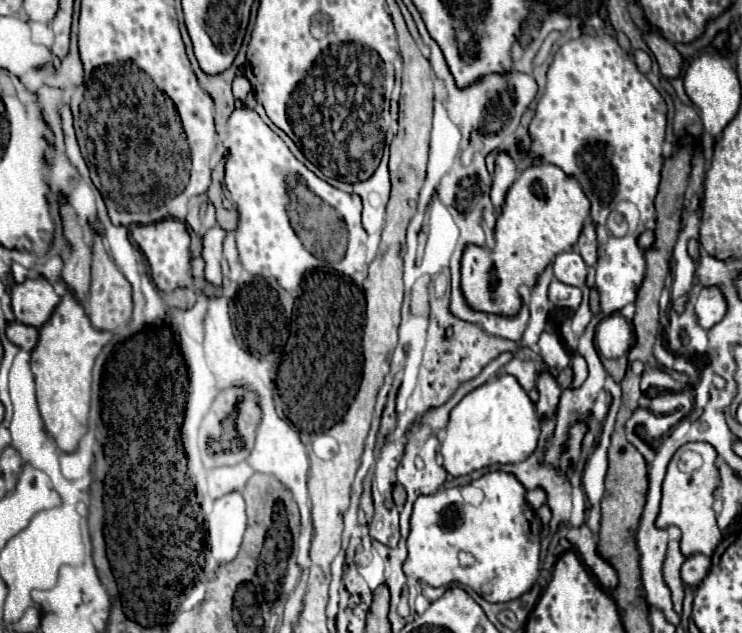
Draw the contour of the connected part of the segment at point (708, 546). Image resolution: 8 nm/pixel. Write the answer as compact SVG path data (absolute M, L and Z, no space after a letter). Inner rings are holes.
M686 443L684 447L678 449L678 453L674 453L674 457L668 465L668 473L664 477L664 483L662 483L662 505L660 505L656 525L662 529L668 525L676 525L682 529L680 551L684 557L694 555L694 553L712 555L712 551L720 543L722 535L720 535L720 529L716 525L716 515L712 511L712 499L714 499L712 493L716 487L718 487L718 469L716 469L716 451L712 445L708 445L708 443ZM686 449L694 451L702 457L702 465L698 469L694 469L692 473L682 473L678 469L680 453Z

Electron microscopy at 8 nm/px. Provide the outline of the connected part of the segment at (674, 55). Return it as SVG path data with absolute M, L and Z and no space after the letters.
M646 33L644 37L658 59L660 73L667 78L681 76L682 55L674 49L674 45L668 43L664 37L660 37L658 33Z

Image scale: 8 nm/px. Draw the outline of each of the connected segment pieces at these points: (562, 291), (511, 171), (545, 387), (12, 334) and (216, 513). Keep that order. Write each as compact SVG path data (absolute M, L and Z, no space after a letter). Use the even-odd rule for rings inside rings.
M552 279L550 289L548 289L548 299L556 307L568 307L568 309L578 309L582 301L582 291L578 287L560 283L558 279Z
M500 151L498 159L496 159L496 173L494 173L494 183L492 183L492 193L490 193L496 213L500 213L502 205L504 205L504 197L506 197L510 185L514 183L516 175L518 175L518 167L516 167L514 159L510 155L506 155L504 151Z
M540 371L536 379L536 389L540 393L540 399L536 403L536 411L540 419L556 419L556 409L558 409L558 401L562 393L556 379L548 371Z
M20 321L8 323L6 335L14 345L18 345L20 349L26 349L26 351L32 351L38 343L38 329L32 325L24 325Z
M240 493L220 497L208 519L208 545L218 565L230 563L241 547L246 533L246 511Z

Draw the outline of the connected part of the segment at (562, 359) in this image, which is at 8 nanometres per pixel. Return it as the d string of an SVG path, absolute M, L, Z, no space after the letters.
M542 333L538 347L540 347L540 357L548 367L554 367L554 369L566 369L568 367L570 357L564 351L564 347L556 335Z

